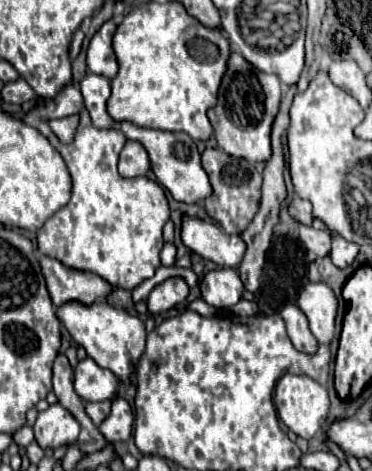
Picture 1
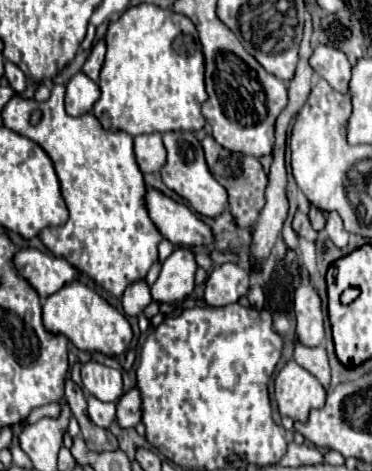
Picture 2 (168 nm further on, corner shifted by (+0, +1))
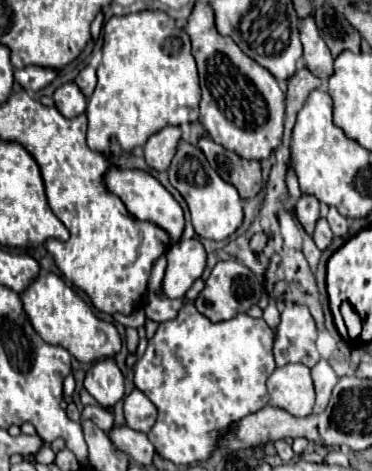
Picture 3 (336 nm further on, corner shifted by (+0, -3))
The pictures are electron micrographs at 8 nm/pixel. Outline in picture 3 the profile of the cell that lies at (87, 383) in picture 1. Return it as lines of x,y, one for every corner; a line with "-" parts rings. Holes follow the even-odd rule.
102,359
86,371
84,387
102,407
114,407
124,397
124,375
114,359

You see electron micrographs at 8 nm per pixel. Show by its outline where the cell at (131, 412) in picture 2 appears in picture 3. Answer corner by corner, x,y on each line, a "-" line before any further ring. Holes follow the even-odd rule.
134,389
124,399
124,419
130,429
148,433
156,421
156,407
142,391

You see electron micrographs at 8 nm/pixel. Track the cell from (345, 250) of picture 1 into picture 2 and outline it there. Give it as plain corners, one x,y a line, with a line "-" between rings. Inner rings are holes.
332,211
330,215
328,215
328,223
326,223
326,235
334,241
334,245
336,247
340,247
340,249
344,249
346,245
348,245
348,231
344,229
344,225
342,225
342,219
340,219
340,215
336,213
336,211

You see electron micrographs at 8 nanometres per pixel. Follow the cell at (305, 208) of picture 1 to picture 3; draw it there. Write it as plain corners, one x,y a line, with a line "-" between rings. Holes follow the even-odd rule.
318,219
318,223
316,223
316,229
314,229
314,243
316,243
316,247
318,249
326,249
328,245
330,245
330,241
332,241
332,231
330,231
330,227
328,227
328,221
326,219

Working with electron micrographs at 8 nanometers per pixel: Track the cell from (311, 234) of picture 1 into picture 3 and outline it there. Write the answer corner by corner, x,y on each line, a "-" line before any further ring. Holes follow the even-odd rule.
302,195
302,199
296,203
294,211
296,211
296,217
298,217
300,225
304,227
304,231
308,235
312,235
314,225
316,225
316,221
320,217
320,203
310,195

